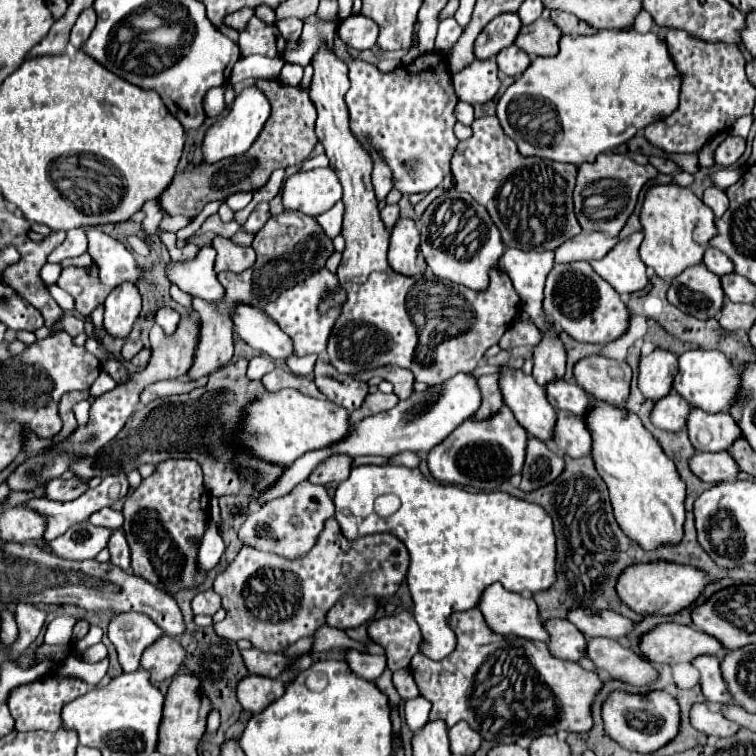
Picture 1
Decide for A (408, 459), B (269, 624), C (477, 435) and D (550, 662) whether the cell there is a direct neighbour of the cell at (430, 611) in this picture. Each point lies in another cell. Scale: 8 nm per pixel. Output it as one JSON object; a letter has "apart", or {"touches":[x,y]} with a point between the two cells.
{"A":{"touches":[401,465]},"B":{"touches":[374,533]},"C":{"touches":[465,487]},"D":{"touches":[452,632]}}

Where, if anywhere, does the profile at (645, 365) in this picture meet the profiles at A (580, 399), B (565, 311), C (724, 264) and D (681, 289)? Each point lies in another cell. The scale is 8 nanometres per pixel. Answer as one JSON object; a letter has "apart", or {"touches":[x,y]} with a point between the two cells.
{"A":"apart","B":"apart","C":"apart","D":"apart"}

